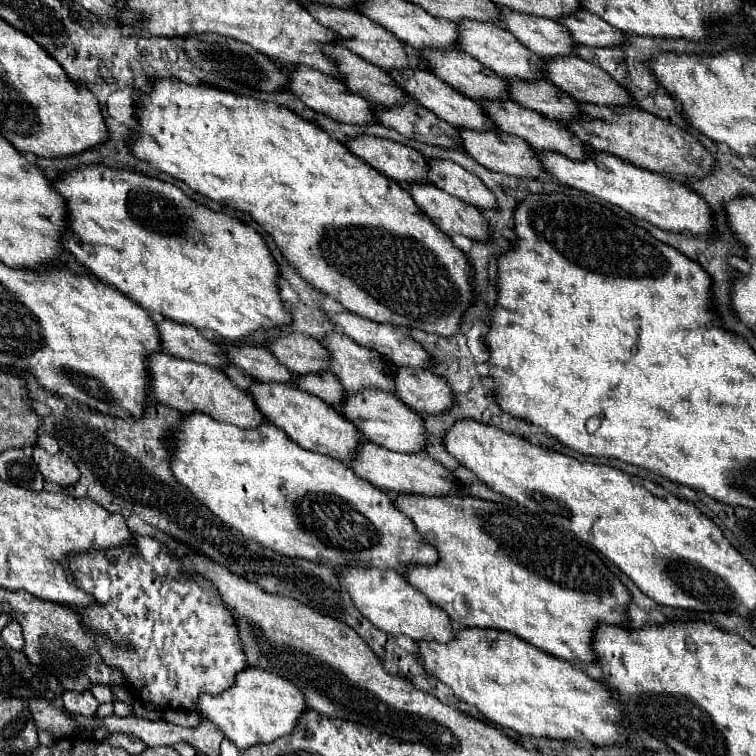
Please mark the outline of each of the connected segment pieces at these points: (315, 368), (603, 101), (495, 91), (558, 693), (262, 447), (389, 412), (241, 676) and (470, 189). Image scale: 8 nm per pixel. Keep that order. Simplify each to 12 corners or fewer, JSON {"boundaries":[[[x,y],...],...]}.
{"boundaries":[[[284,333],[268,349],[294,373],[330,371],[318,339]],[[580,57],[546,59],[548,81],[580,103],[630,107],[628,87]],[[422,51],[430,71],[478,101],[510,99],[510,81],[468,53]],[[512,633],[420,641],[426,671],[520,735],[624,745],[604,683]],[[190,413],[172,471],[244,537],[434,565],[394,499],[266,423]],[[350,393],[338,407],[386,449],[420,453],[420,413],[394,393]],[[258,667],[200,717],[240,749],[288,735],[308,709],[292,681]],[[430,161],[430,183],[474,207],[498,209],[480,177]]]}

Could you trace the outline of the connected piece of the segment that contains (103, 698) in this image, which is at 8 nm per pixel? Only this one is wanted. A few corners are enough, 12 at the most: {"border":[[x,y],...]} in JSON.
{"border":[[92,685],[90,693],[100,701],[116,701],[110,687]]}

